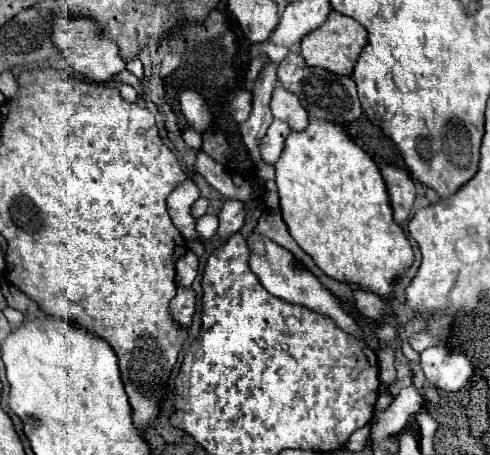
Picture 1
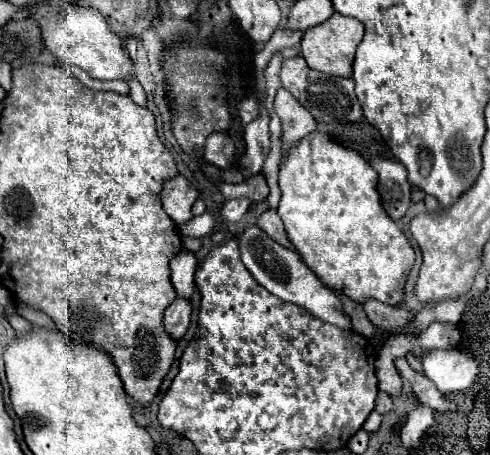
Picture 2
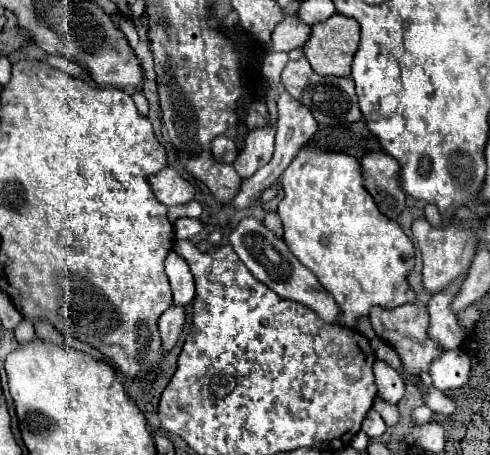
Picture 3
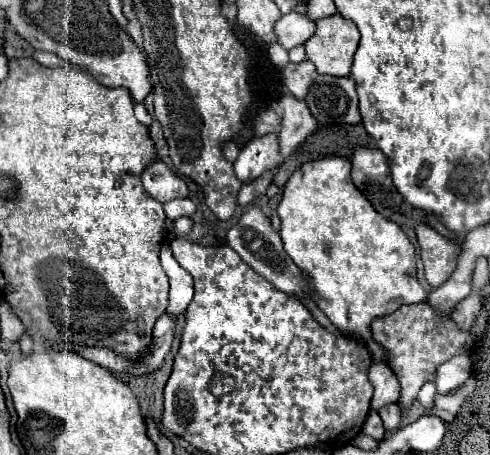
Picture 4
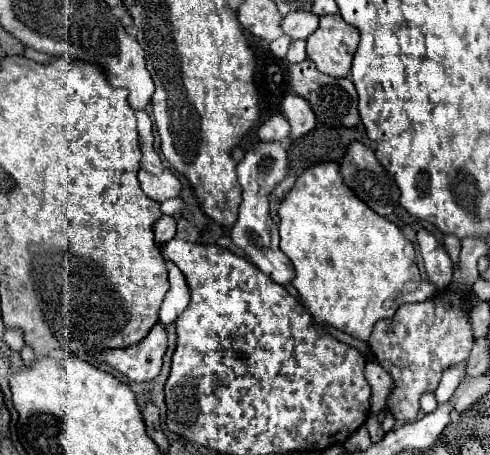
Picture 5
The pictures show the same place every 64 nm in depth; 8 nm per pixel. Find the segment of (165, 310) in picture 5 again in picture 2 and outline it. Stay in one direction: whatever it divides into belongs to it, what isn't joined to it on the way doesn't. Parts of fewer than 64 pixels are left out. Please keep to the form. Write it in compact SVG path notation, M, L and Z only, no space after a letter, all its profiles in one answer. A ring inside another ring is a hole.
M178 252L170 260L170 282L178 298L190 298L194 294L194 268L196 256L190 252Z

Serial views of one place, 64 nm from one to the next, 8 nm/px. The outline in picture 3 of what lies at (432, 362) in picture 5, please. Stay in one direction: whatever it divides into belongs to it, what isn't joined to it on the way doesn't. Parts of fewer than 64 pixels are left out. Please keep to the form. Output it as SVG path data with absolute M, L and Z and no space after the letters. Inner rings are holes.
M404 304L394 310L384 310L384 308L372 308L370 312L370 322L382 340L386 340L400 356L402 360L402 378L404 382L412 384L416 378L420 378L422 372L430 370L430 364L444 352L444 348L428 336L428 308L424 304Z

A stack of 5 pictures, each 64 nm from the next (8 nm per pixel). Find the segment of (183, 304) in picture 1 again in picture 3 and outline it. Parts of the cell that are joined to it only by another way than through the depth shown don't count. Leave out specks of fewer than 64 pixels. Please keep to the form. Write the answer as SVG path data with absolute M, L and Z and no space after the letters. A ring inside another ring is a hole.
M170 306L158 320L158 328L160 328L160 338L164 344L164 354L168 354L172 350L172 346L176 344L180 332L182 332L182 324L184 324L184 308L182 306Z

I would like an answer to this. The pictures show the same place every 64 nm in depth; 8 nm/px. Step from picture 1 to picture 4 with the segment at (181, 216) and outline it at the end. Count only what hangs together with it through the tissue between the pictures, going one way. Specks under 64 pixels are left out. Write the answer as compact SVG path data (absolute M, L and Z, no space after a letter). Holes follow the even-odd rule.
M158 158L144 168L142 184L144 184L144 190L158 202L168 202L174 198L188 196L186 182Z

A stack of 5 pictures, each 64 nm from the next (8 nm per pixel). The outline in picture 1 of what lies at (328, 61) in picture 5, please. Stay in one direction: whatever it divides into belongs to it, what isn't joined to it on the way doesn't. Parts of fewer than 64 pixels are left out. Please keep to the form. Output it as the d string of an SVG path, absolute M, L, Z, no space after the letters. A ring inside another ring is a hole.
M332 12L328 20L320 28L316 28L316 32L308 32L308 36L304 36L300 46L308 66L318 66L342 76L350 76L362 48L366 46L366 28L340 12Z

